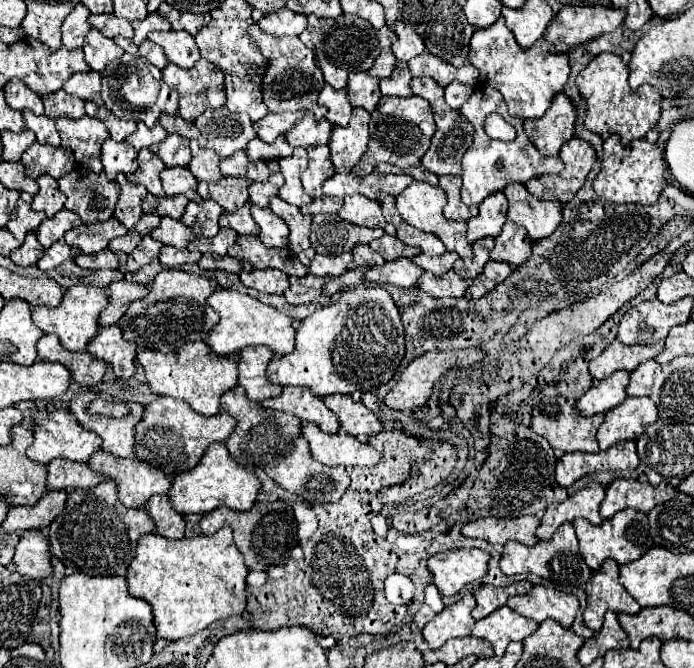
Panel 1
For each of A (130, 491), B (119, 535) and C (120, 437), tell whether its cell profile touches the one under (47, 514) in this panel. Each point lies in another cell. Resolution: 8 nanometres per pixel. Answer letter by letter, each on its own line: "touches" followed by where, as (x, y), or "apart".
A: apart
B: touches (60, 511)
C: apart

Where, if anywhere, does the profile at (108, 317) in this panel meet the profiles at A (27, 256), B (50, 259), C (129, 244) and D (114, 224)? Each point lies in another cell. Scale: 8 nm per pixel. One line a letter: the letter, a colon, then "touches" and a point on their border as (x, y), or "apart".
A: apart
B: apart
C: apart
D: apart

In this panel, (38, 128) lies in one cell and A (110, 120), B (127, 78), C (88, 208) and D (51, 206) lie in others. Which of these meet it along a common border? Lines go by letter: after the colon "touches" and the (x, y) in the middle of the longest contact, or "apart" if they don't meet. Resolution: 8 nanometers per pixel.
A: apart
B: apart
C: apart
D: apart

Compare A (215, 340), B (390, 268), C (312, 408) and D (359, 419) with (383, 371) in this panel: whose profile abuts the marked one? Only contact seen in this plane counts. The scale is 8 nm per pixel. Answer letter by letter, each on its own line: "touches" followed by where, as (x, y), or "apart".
A: touches (294, 345)
B: touches (375, 284)
C: touches (305, 387)
D: touches (339, 393)

